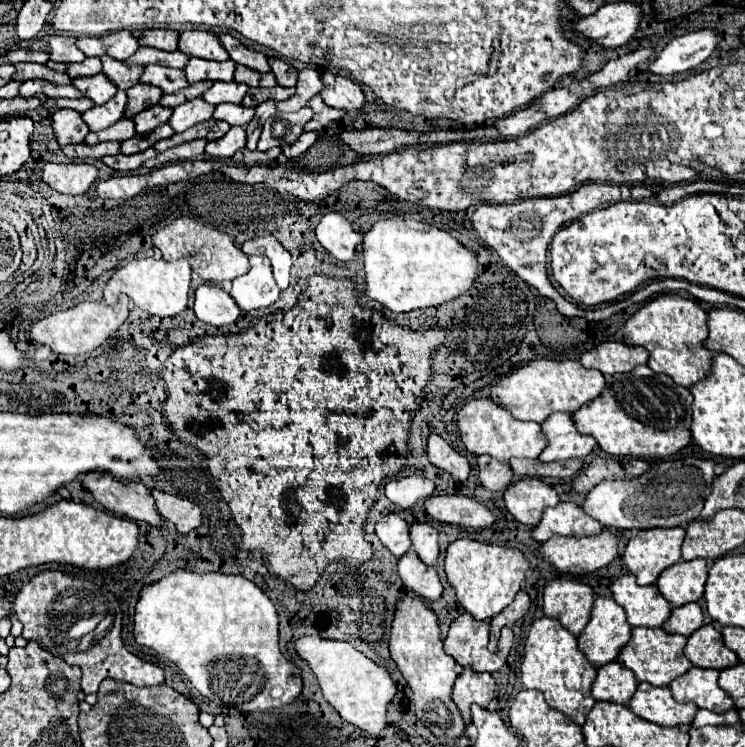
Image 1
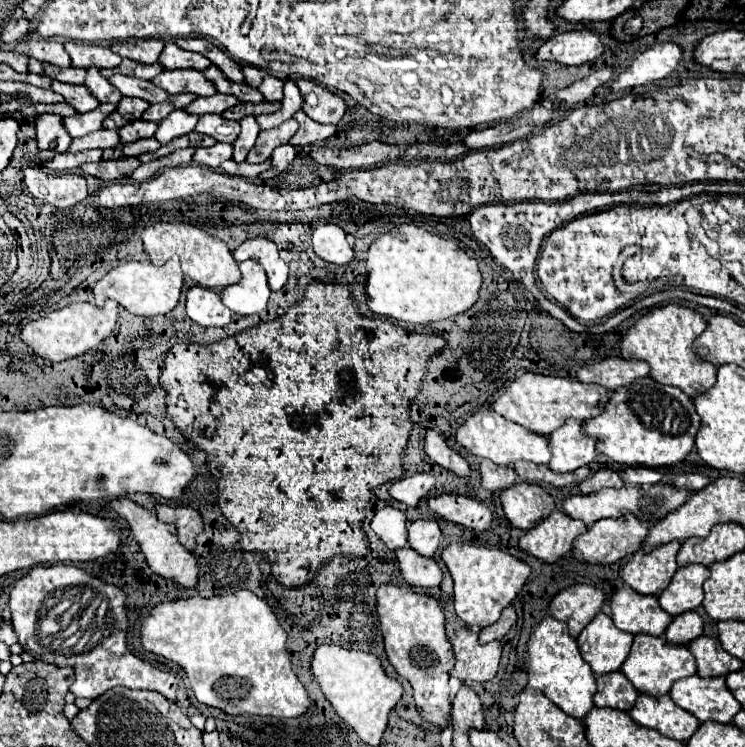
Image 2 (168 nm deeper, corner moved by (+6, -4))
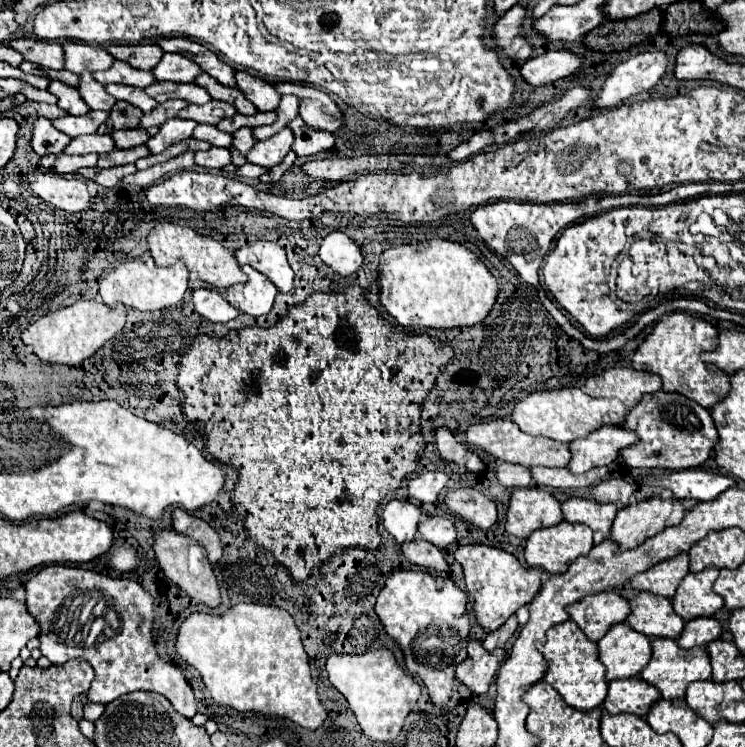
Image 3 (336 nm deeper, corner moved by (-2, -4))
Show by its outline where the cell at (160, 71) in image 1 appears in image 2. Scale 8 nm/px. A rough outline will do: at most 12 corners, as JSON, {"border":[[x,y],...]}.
{"border":[[112,75],[108,81],[122,95],[162,103],[166,91],[144,79]]}

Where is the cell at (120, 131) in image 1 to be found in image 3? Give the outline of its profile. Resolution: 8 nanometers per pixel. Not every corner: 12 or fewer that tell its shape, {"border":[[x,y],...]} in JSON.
{"border":[[84,135],[64,149],[68,155],[110,153],[110,135]]}

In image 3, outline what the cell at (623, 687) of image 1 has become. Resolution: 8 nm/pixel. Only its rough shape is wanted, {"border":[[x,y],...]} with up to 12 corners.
{"border":[[640,677],[608,683],[610,715],[644,717],[660,693]]}

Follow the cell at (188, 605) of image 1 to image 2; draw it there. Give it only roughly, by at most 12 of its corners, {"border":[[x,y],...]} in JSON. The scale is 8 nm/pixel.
{"border":[[250,591],[168,601],[144,649],[228,715],[310,707],[286,631]]}

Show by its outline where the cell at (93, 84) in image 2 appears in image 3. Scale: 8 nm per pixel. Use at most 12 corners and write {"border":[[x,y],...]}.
{"border":[[82,73],[78,85],[90,109],[110,111],[116,103],[92,73]]}

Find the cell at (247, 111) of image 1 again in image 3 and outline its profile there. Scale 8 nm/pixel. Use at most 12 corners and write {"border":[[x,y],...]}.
{"border":[[196,125],[192,137],[230,147],[232,133],[216,125]]}

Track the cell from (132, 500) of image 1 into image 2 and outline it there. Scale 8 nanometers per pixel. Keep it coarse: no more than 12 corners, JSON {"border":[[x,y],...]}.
{"border":[[130,499],[112,501],[148,567],[180,587],[198,585],[196,557],[174,525]]}

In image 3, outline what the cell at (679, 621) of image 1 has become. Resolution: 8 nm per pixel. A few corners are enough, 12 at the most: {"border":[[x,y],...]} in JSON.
{"border":[[712,617],[690,619],[678,643],[682,649],[704,647],[722,627]]}

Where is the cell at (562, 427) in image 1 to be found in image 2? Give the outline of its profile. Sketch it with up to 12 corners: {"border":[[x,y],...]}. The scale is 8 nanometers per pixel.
{"border":[[566,421],[550,435],[556,473],[596,459],[596,439],[582,421]]}

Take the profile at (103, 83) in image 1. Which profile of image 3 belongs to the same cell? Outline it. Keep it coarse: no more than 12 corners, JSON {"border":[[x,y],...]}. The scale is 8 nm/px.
{"border":[[52,81],[48,91],[58,97],[58,105],[70,115],[86,115],[78,87]]}

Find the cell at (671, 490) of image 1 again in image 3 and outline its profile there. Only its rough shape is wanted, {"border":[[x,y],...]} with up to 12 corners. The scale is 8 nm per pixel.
{"border":[[570,497],[564,519],[610,533],[618,507],[594,499]]}

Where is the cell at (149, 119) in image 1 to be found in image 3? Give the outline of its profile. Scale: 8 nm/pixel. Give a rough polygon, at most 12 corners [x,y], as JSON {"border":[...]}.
{"border":[[142,127],[116,131],[112,139],[118,149],[132,149],[150,139]]}

